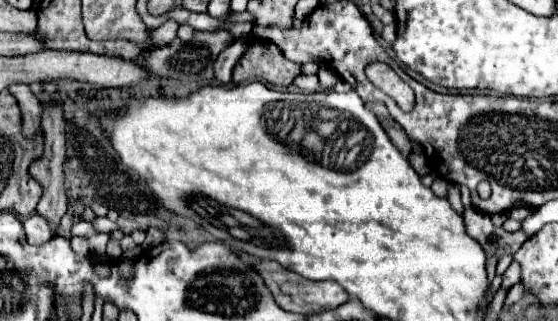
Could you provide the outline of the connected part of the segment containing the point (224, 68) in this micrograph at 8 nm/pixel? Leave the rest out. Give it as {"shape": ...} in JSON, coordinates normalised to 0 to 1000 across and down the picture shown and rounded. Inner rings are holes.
{"shape":[[[423,121],[412,146],[405,146],[387,196],[384,196],[384,240],[398,259],[416,259],[416,221],[423,209],[423,196],[434,184],[434,165],[444,153],[444,134],[437,121]]]}

